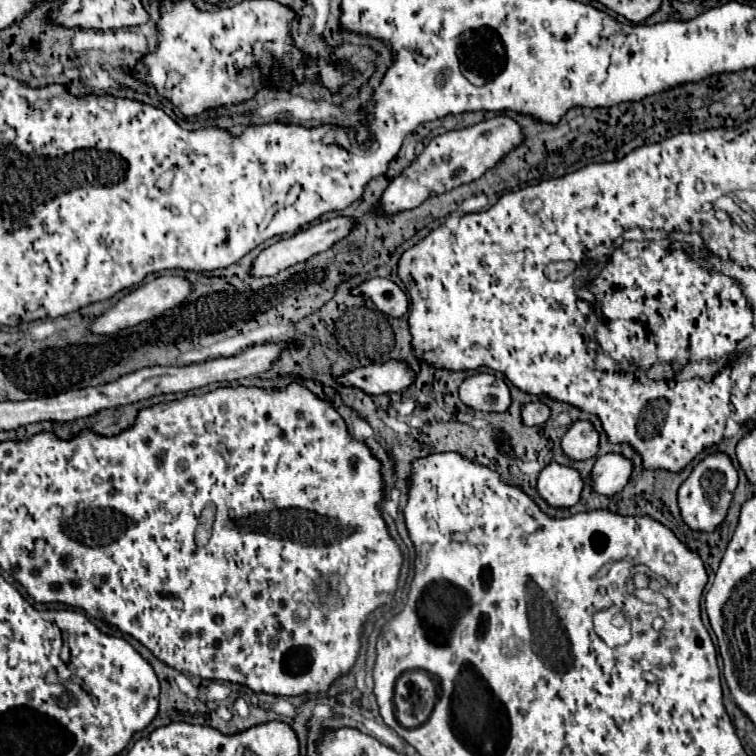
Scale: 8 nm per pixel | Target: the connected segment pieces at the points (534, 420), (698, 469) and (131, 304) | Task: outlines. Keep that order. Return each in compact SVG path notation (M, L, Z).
M534 401L534 403L528 403L522 407L522 423L528 427L544 425L548 421L548 417L550 417L550 409L540 401Z
M714 453L714 455L704 457L694 467L690 477L678 489L678 507L680 507L684 523L692 531L712 533L716 527L722 525L722 521L724 521L724 517L728 513L728 507L730 507L736 485L738 485L738 473L736 473L736 469L734 469L728 455Z
M176 275L158 277L158 279L154 279L154 281L146 283L146 285L140 285L138 289L134 289L132 293L122 297L110 311L100 315L92 323L92 331L98 333L98 335L110 335L110 333L116 333L116 331L124 329L124 325L138 325L142 321L158 317L166 309L172 309L172 307L180 305L190 295L190 291L192 291L192 283L186 277L176 277Z

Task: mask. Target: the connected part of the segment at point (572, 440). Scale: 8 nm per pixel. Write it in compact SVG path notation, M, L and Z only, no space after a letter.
M576 421L562 437L562 453L572 461L592 459L598 451L598 433L588 421Z

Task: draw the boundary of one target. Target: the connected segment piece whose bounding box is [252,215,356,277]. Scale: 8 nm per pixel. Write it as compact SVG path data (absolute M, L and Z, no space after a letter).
M334 217L334 219L328 219L328 221L322 221L318 225L312 225L308 229L302 229L298 233L294 233L292 237L288 239L280 239L278 243L266 247L258 259L254 261L252 265L252 275L260 275L260 277L266 277L266 275L272 275L272 273L278 273L282 271L282 263L302 263L306 259L310 259L312 255L316 253L322 253L326 249L330 249L334 243L338 243L340 239L344 239L352 229L354 229L356 221L350 219L350 217Z

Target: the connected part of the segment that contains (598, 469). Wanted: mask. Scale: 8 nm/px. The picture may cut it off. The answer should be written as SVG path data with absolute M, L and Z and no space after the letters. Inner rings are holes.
M608 453L600 457L590 473L592 489L600 495L616 495L624 489L632 475L632 463L624 455Z

